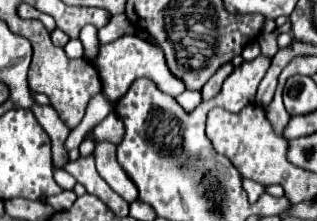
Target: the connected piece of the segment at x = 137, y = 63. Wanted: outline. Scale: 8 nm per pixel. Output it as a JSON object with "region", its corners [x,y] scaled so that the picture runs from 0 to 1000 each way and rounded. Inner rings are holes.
{"region":[[[391,158],[391,167],[379,167],[379,176],[366,176],[366,186],[341,195],[341,204],[322,204],[315,240],[309,240],[309,267],[297,276],[297,303],[309,312],[315,357],[328,367],[328,421],[341,430],[341,448],[353,466],[366,466],[404,412],[416,367],[429,367],[435,348],[473,348],[498,385],[505,412],[517,412],[517,421],[530,421],[543,439],[562,439],[587,403],[574,385],[574,367],[555,357],[536,330],[511,222],[461,195],[435,158]]]}

